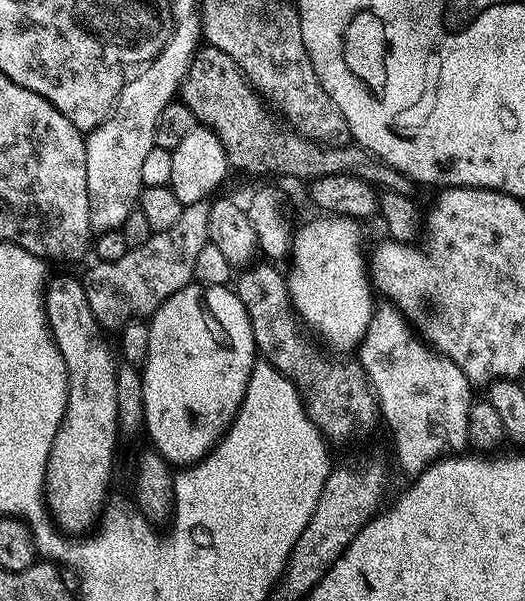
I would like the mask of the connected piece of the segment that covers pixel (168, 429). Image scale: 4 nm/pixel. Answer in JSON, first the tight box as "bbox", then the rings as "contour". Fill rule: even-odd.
{"bbox":[141,282,257,465],"contour":[[[190,282],[186,287],[181,288],[173,297],[155,310],[154,315],[149,319],[149,353],[146,363],[142,364],[141,374],[145,385],[145,435],[152,439],[154,450],[158,451],[168,463],[172,465],[194,465],[203,459],[215,448],[215,444],[223,438],[231,422],[235,419],[235,414],[239,411],[241,401],[245,397],[245,389],[249,385],[251,370],[255,368],[257,362],[257,352],[253,341],[253,329],[249,317],[245,313],[245,305],[241,305],[239,296],[235,294],[230,286],[225,287],[205,287],[202,283]]]}

